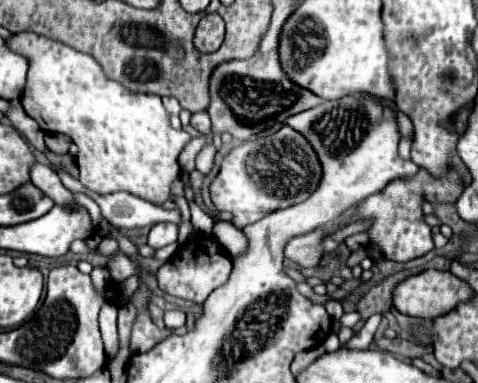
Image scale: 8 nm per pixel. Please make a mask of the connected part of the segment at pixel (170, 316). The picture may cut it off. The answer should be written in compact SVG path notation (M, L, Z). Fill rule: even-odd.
M168 310L164 314L164 323L168 328L178 328L184 326L186 323L185 313L176 313L172 310Z

